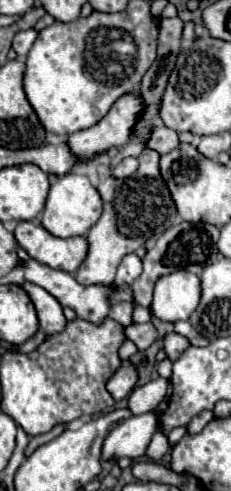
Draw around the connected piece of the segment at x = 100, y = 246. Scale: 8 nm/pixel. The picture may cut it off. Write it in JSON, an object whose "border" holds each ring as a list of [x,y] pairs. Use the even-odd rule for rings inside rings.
{"border":[[[143,149],[143,153],[139,155],[139,169],[127,179],[113,177],[107,165],[97,167],[99,171],[97,191],[101,193],[103,199],[103,215],[89,229],[87,235],[89,253],[87,259],[81,263],[79,271],[75,273],[75,279],[81,285],[111,283],[115,279],[117,265],[127,253],[137,251],[141,245],[145,245],[149,237],[153,237],[155,233],[163,233],[173,225],[177,209],[167,189],[167,183],[159,173],[159,157],[161,155],[157,151]]]}

